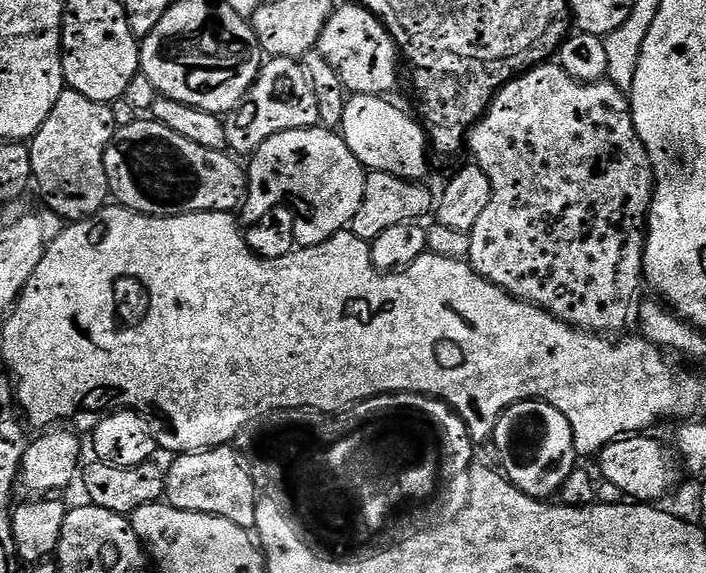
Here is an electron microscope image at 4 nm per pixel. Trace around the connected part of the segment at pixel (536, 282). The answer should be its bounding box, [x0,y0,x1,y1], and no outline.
[466,62,654,334]

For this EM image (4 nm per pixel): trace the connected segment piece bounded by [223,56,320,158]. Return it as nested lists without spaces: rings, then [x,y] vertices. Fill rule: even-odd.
[[[281,56],[265,59],[250,98],[245,99],[235,112],[227,113],[223,122],[228,148],[240,158],[251,157],[252,153],[260,149],[262,142],[286,128],[317,127],[320,124],[318,98],[314,98],[314,86],[304,73],[303,63]]]

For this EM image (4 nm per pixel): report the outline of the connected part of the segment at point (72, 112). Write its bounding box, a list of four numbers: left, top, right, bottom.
[30,90,118,221]

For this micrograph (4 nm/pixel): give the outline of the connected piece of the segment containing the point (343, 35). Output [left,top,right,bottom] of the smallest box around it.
[318,2,402,97]

